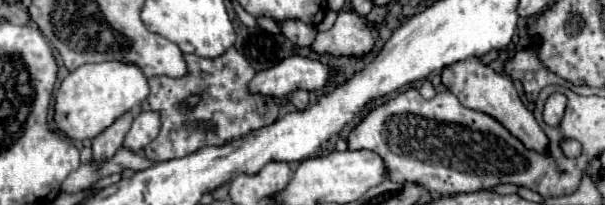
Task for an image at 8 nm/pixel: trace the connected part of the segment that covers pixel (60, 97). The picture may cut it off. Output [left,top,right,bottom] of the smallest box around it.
[55,61,149,139]

